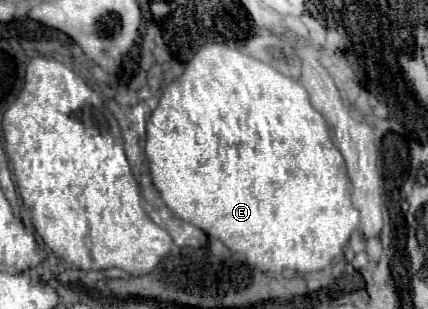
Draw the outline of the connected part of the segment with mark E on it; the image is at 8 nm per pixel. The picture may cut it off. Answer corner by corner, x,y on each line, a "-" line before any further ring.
205,44
201,46
195,56
189,60
185,72
181,78
171,82
155,112
151,114
146,126
146,146
145,154
149,162
149,172
155,188
159,190
161,198
165,200
167,208
181,220
201,226
201,230
211,236
221,240
229,250
239,252
247,258
249,266
259,266
263,272
283,272
283,270
293,270
293,272
317,272
323,270
325,266
333,264
339,256
343,256
343,246
349,242
351,232
359,226
359,212
351,204
351,184
347,184
347,168
341,152
333,146
331,136
329,136
329,126
325,118
309,104
309,94
307,90
293,78
283,76
269,64
251,58
235,48
229,48
227,44

